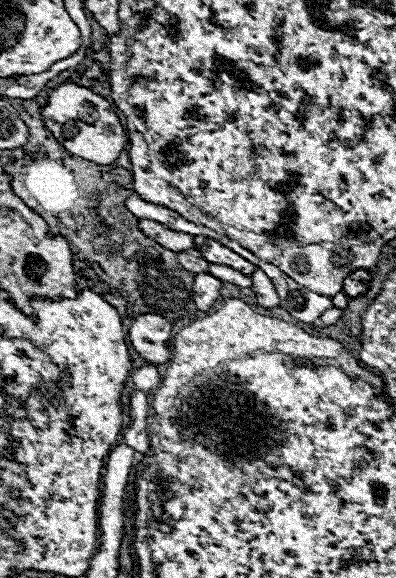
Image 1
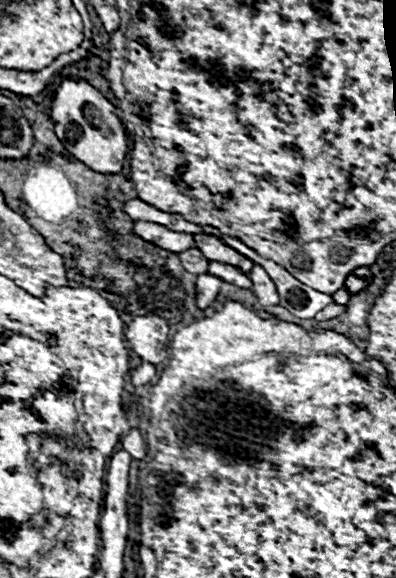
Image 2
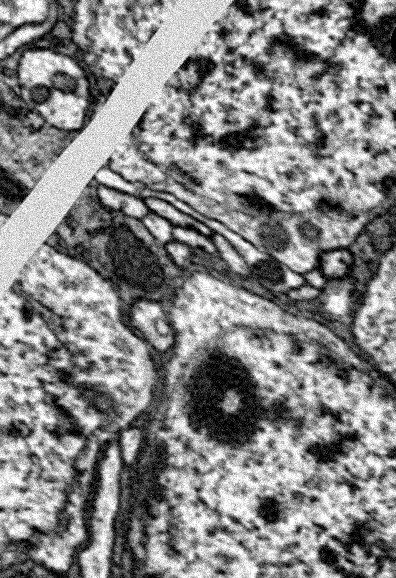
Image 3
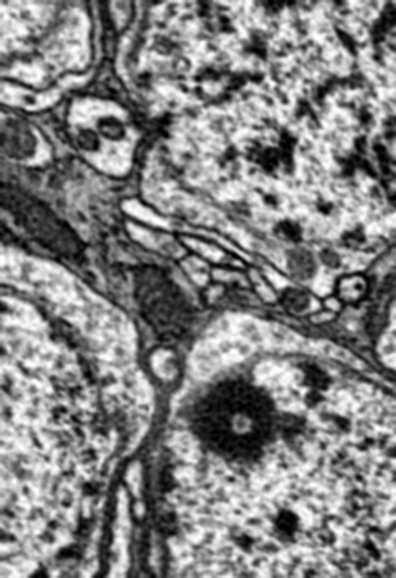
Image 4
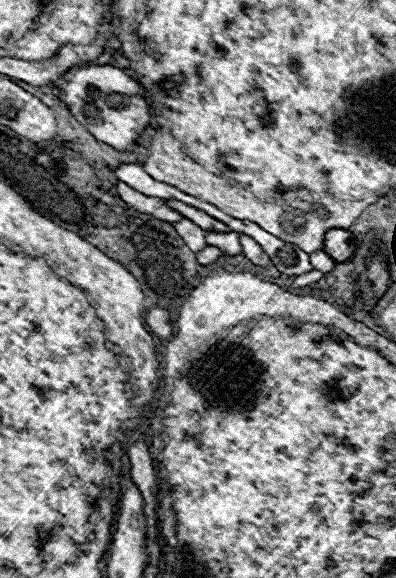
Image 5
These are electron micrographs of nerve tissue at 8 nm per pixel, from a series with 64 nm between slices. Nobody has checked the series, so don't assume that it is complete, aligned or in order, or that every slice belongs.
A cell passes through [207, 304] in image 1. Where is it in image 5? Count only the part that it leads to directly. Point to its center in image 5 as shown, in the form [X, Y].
[211, 254]

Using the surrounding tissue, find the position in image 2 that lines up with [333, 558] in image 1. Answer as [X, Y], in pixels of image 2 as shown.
[335, 556]

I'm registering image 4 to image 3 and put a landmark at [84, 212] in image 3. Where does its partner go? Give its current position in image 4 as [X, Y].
[109, 245]

